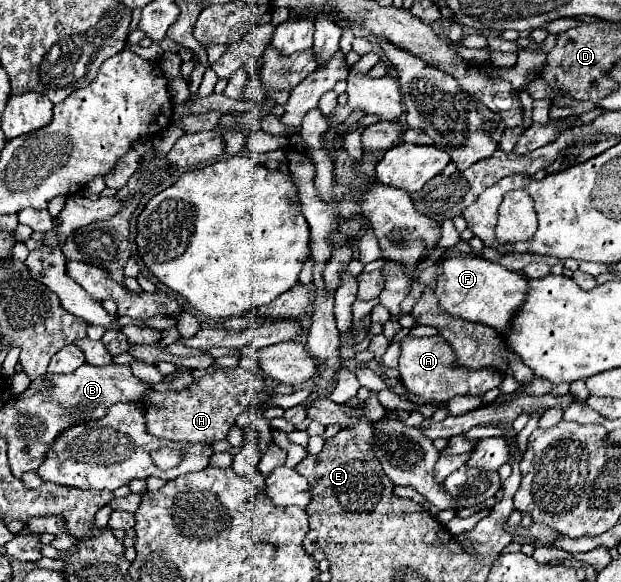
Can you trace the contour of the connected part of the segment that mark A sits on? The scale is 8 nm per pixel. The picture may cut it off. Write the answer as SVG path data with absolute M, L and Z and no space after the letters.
M403 336L401 340L401 356L399 356L399 372L403 386L427 400L451 400L453 396L483 396L487 390L501 386L503 374L495 368L479 368L479 370L467 370L463 366L457 366L453 348L441 338L413 338Z

